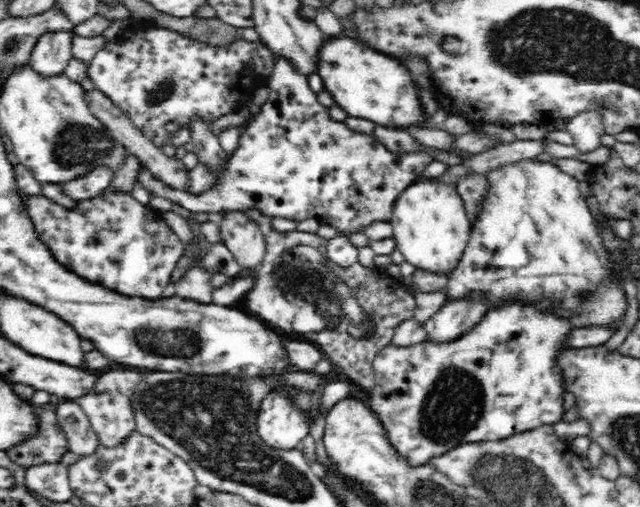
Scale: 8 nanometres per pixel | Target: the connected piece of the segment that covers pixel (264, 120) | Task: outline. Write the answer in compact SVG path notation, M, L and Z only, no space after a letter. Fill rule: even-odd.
M275 59L268 85L268 101L261 105L262 109L252 119L252 123L243 128L244 133L238 147L234 153L228 155L225 172L214 187L200 195L176 191L154 177L145 166L138 171L136 182L144 186L151 196L165 197L192 213L207 212L213 217L222 211L242 212L246 209L257 209L267 217L283 217L297 222L312 217L317 219L320 225L331 225L338 231L350 234L362 232L364 227L374 221L390 221L397 195L422 175L422 171L434 161L434 155L422 151L394 155L375 135L353 131L345 122L333 120L327 107L318 101L316 92L308 86L307 76L299 73L288 59Z

